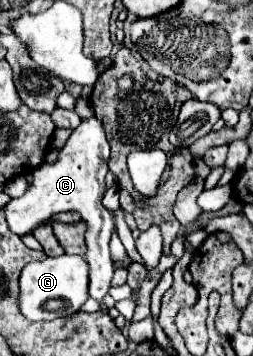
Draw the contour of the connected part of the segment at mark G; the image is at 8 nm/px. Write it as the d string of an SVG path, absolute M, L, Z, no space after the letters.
M60 255L60 257L46 257L44 261L28 263L20 275L20 311L26 315L28 321L50 321L56 317L68 317L80 311L80 307L88 299L88 263L80 255Z

